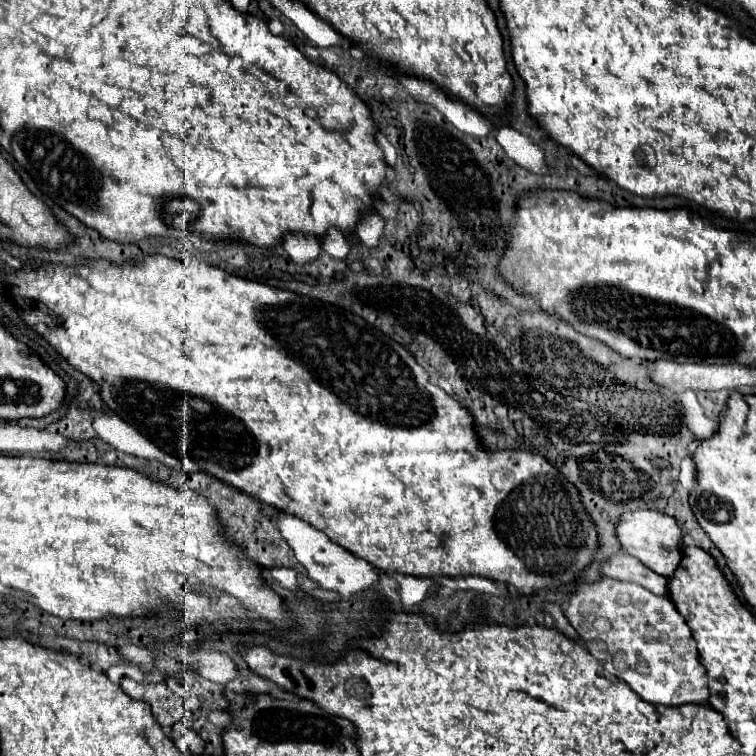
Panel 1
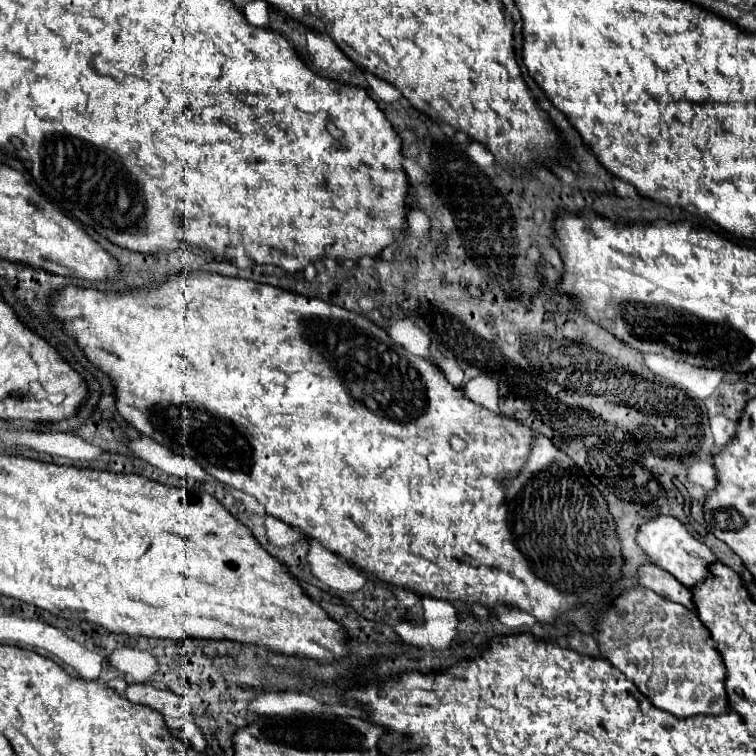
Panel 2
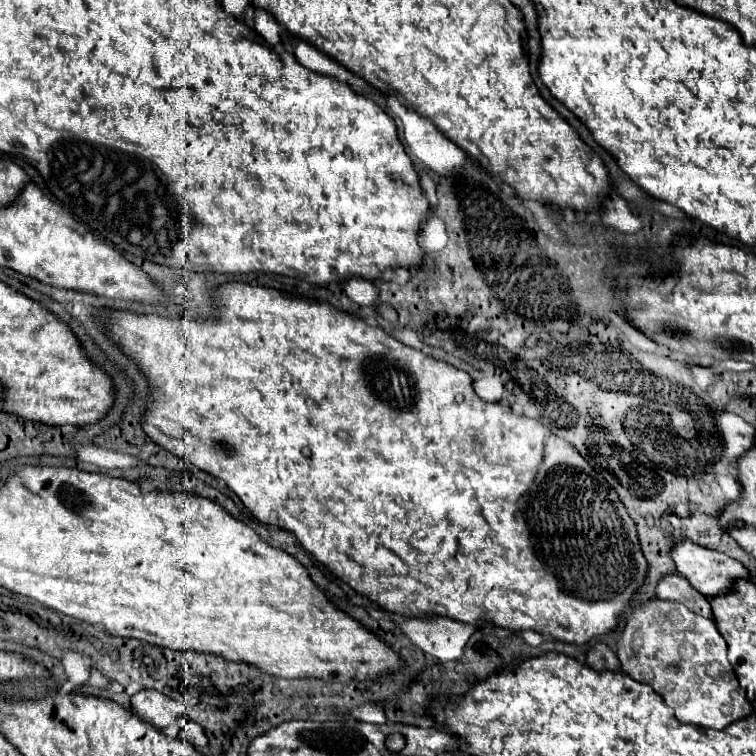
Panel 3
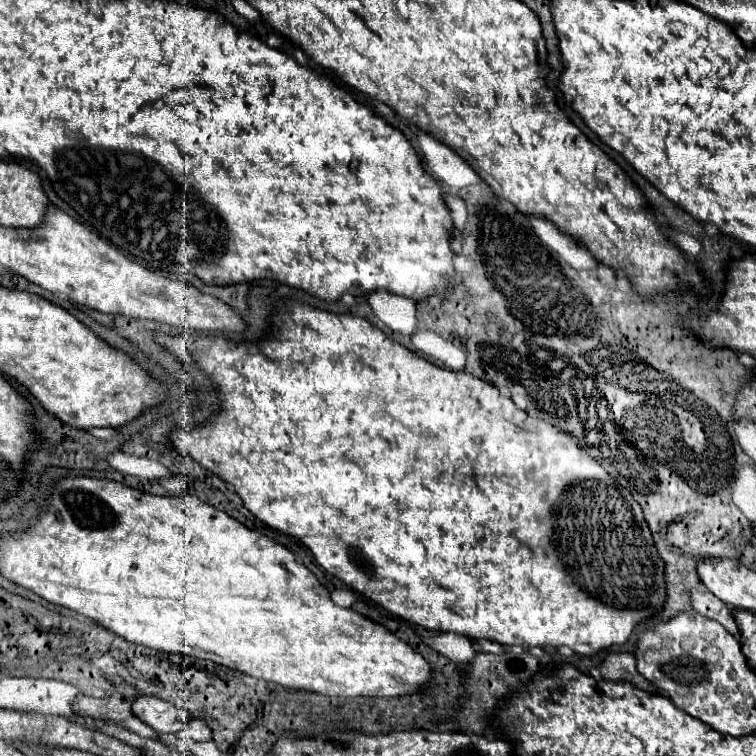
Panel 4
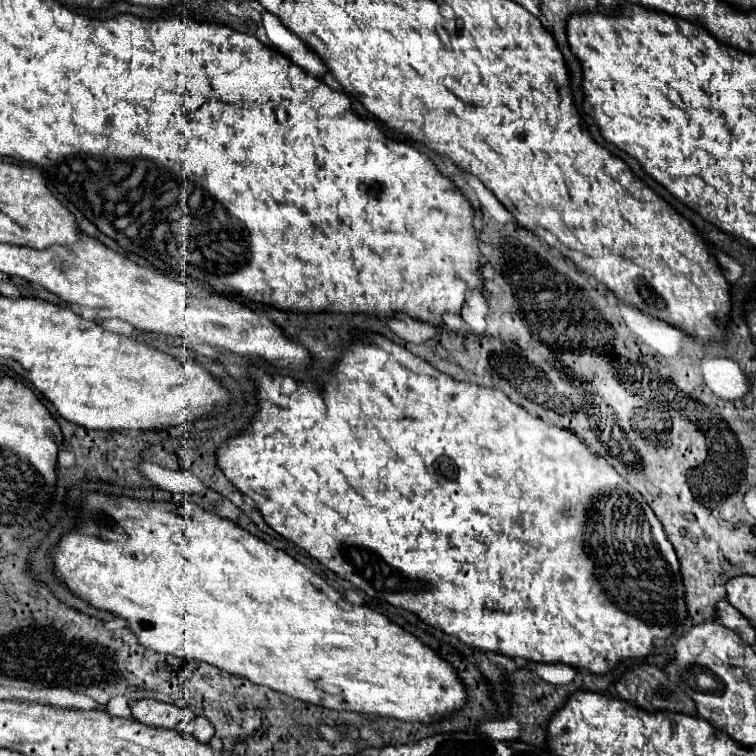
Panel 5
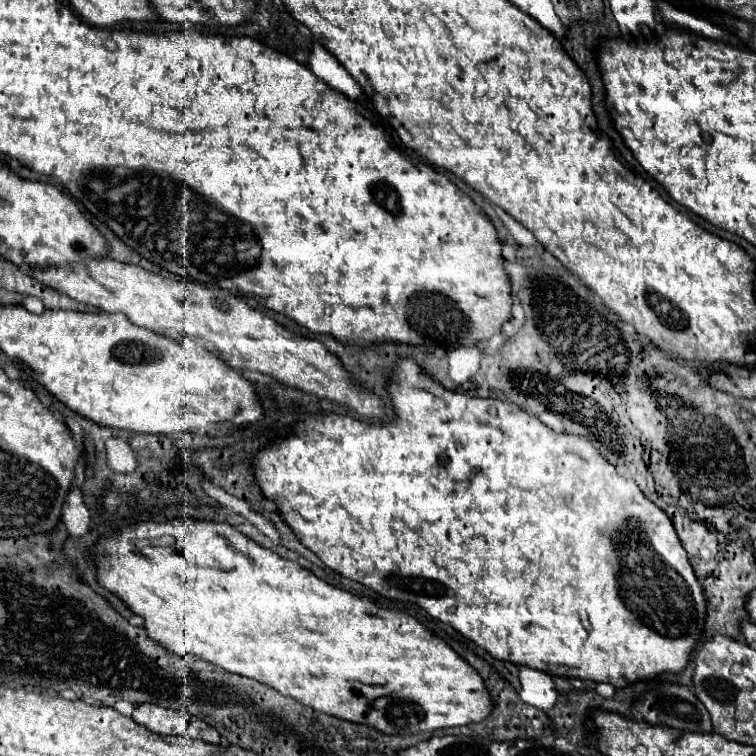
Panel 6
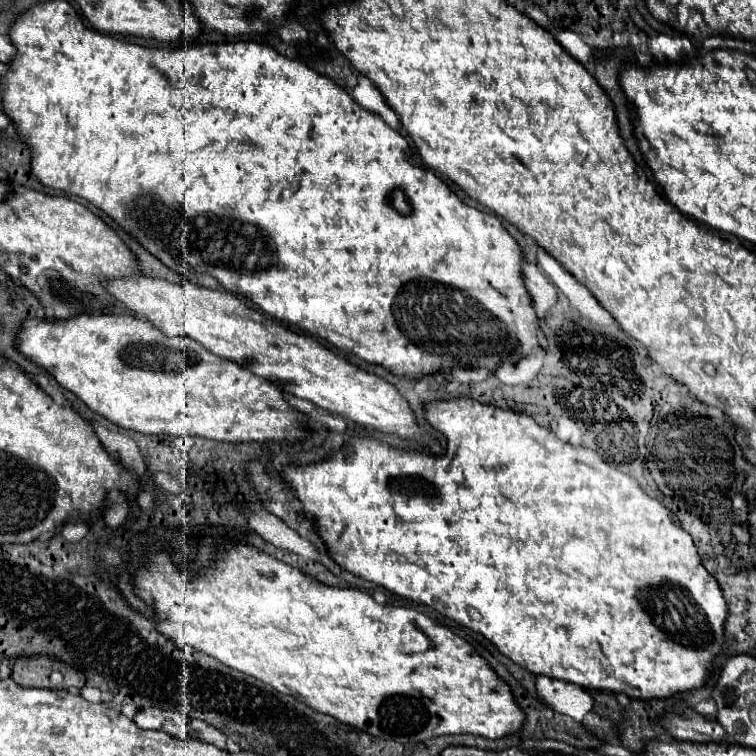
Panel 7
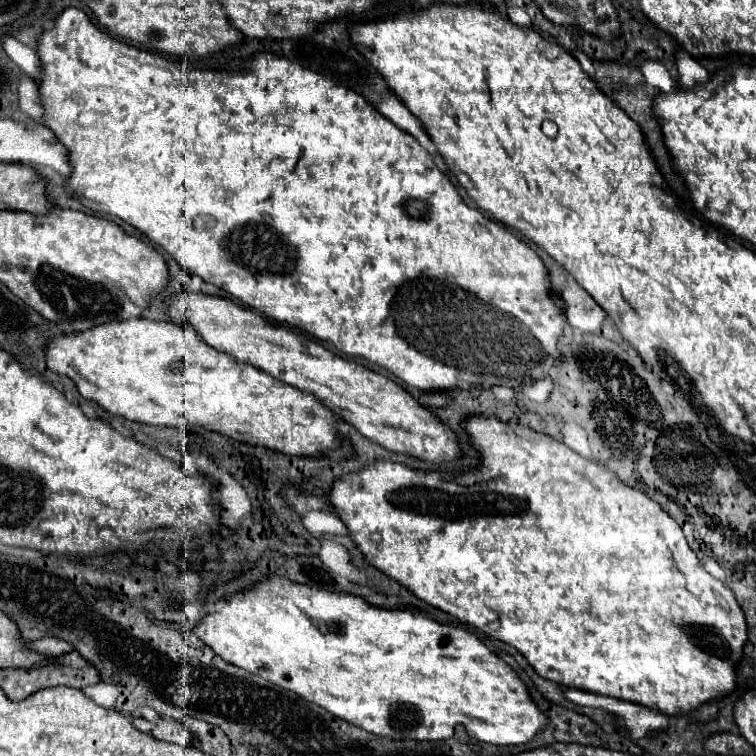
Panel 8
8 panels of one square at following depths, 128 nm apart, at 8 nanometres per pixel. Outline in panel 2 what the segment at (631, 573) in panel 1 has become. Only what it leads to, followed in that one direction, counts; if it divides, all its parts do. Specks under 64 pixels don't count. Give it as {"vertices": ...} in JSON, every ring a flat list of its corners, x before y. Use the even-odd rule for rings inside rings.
{"vertices":[[646,564,640,568,640,586,644,588,650,588,654,590,656,594,672,600,672,602,678,602,678,604,684,604,686,608,690,610,696,610,694,608,694,602,692,602,692,592,690,588,684,588,684,584,680,584,672,574,664,572,662,568,658,568,656,564]]}

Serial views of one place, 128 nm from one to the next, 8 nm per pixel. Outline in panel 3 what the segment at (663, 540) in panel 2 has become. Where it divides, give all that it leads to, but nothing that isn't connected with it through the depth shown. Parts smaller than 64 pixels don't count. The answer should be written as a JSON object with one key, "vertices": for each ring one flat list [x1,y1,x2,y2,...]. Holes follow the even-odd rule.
{"vertices":[[688,540,674,546,672,556,674,556,676,570,680,572,680,576,684,576,698,592,702,592,708,598,714,598,714,596,720,596,720,594,730,594,736,580,750,580,750,572,738,560,732,560,730,556,726,556,718,550,698,546,698,544,688,542]]}

